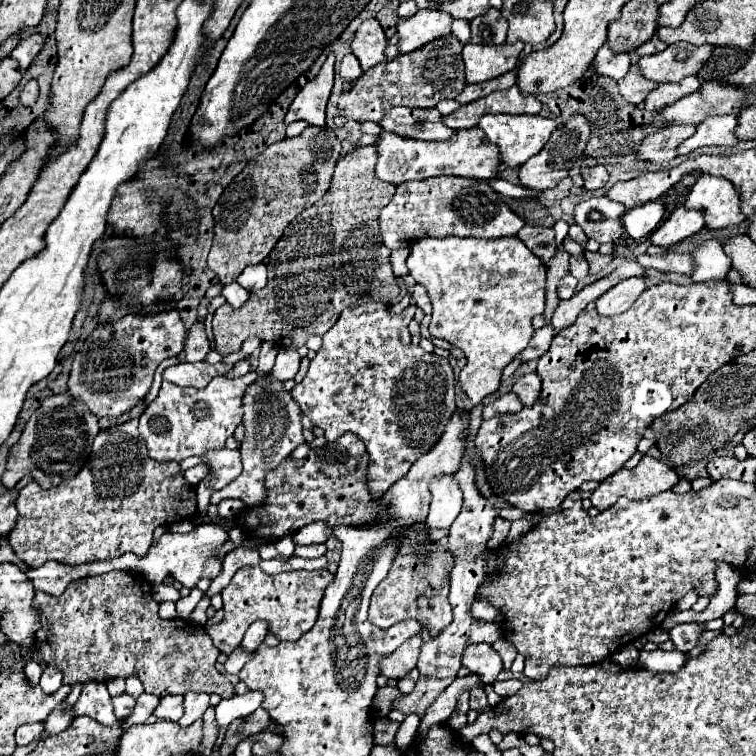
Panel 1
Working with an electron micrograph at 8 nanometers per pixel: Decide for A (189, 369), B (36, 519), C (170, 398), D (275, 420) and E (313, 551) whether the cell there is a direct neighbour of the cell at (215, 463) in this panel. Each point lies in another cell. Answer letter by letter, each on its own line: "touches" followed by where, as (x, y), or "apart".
A: apart
B: touches (195, 499)
C: touches (212, 449)
D: touches (231, 480)
E: apart

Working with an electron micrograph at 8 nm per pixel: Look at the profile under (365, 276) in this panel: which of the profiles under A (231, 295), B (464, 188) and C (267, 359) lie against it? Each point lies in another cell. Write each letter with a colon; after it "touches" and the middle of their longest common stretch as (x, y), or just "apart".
A: touches (240, 305)
B: touches (379, 222)
C: touches (271, 342)

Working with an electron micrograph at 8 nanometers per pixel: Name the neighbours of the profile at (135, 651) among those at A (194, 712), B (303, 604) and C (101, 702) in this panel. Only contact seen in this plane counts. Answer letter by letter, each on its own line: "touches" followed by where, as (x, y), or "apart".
A: touches (196, 691)
B: touches (211, 639)
C: touches (95, 682)

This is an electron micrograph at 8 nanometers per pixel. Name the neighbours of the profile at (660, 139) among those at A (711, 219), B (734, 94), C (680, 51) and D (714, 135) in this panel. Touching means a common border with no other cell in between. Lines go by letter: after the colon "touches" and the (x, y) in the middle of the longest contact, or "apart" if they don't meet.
A: apart
B: touches (672, 123)
C: apart
D: touches (684, 140)

